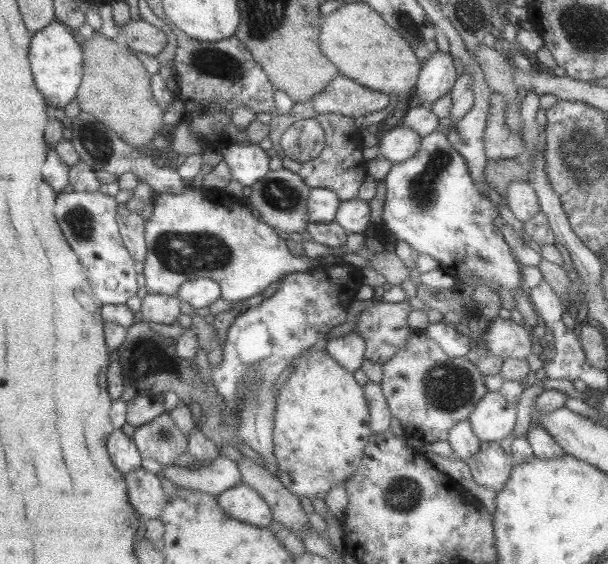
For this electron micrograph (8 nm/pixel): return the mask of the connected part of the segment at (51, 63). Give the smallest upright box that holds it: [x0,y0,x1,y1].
[27,20,82,109]

